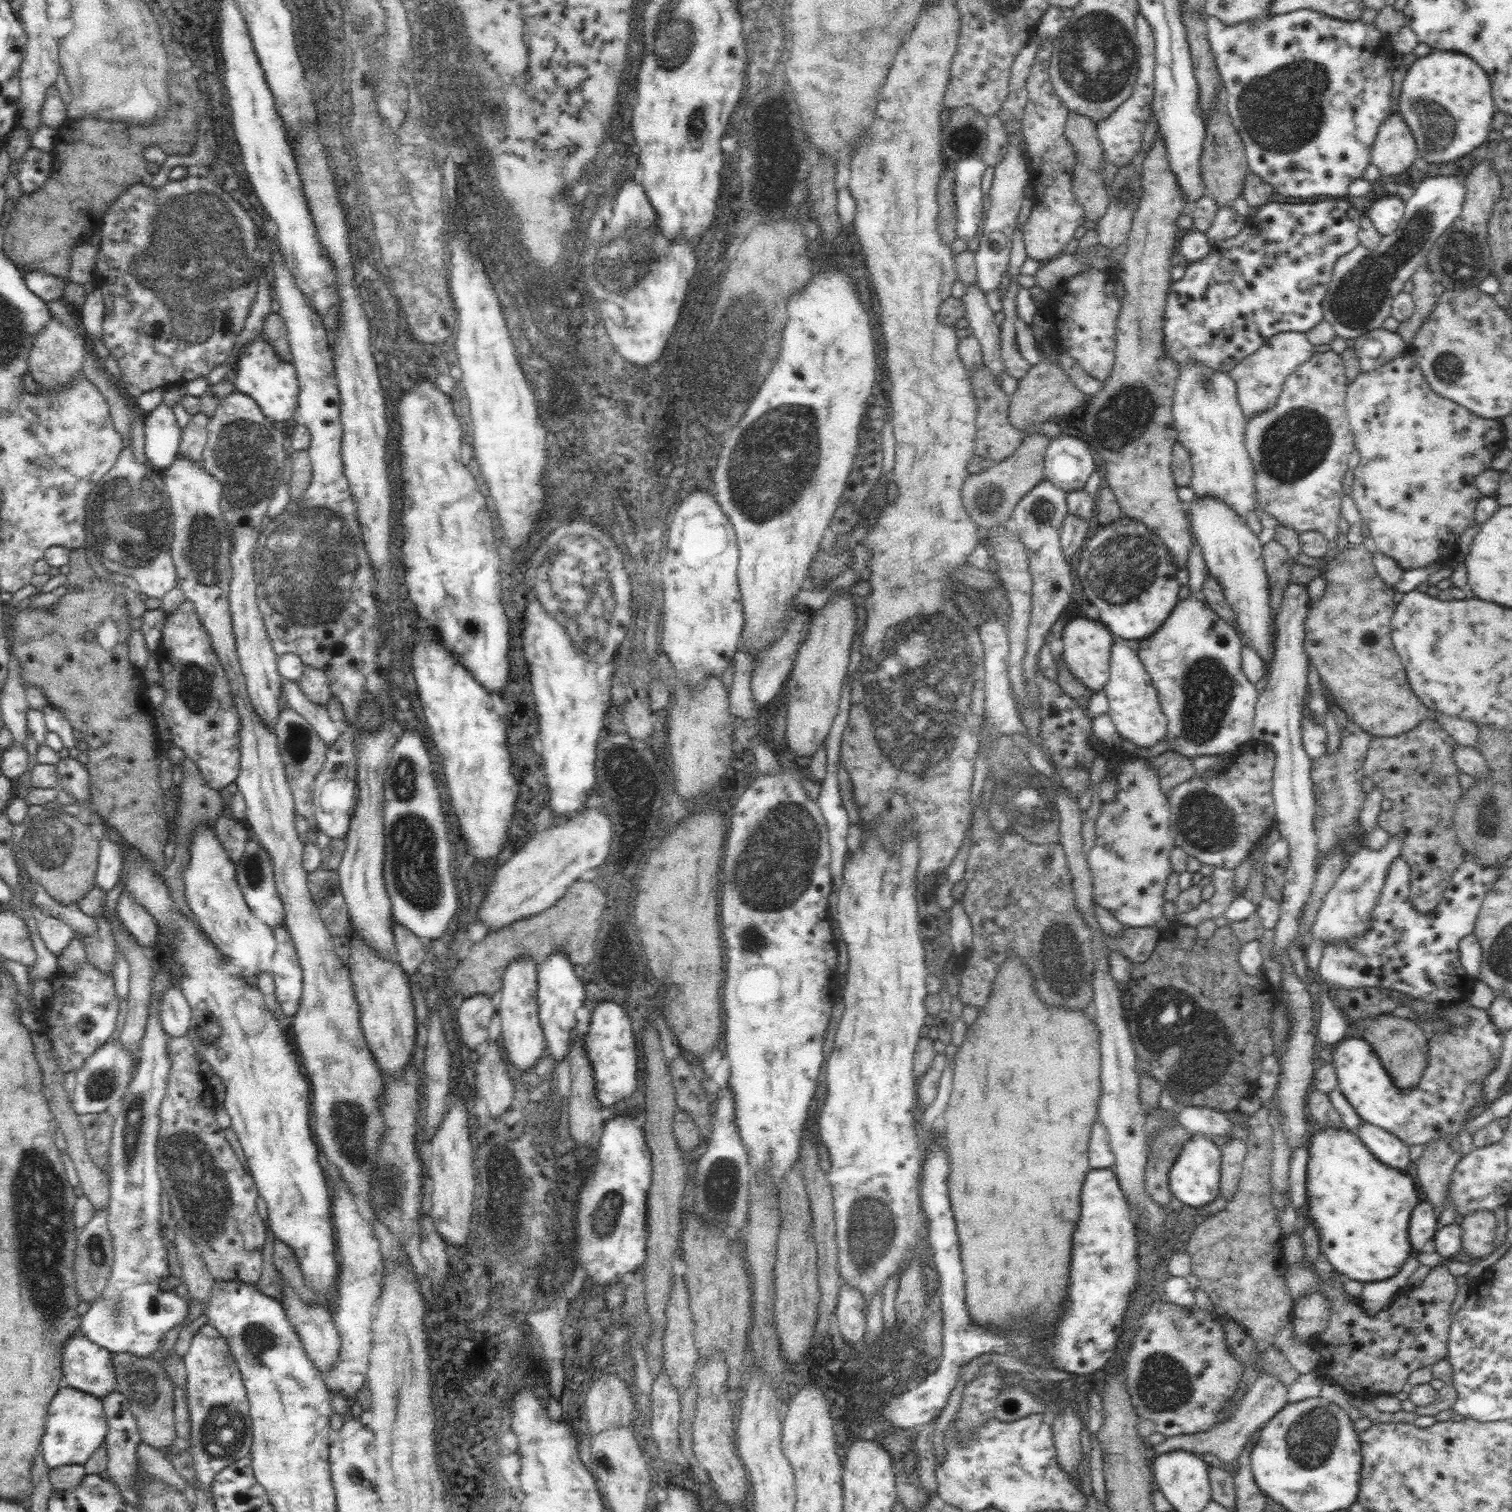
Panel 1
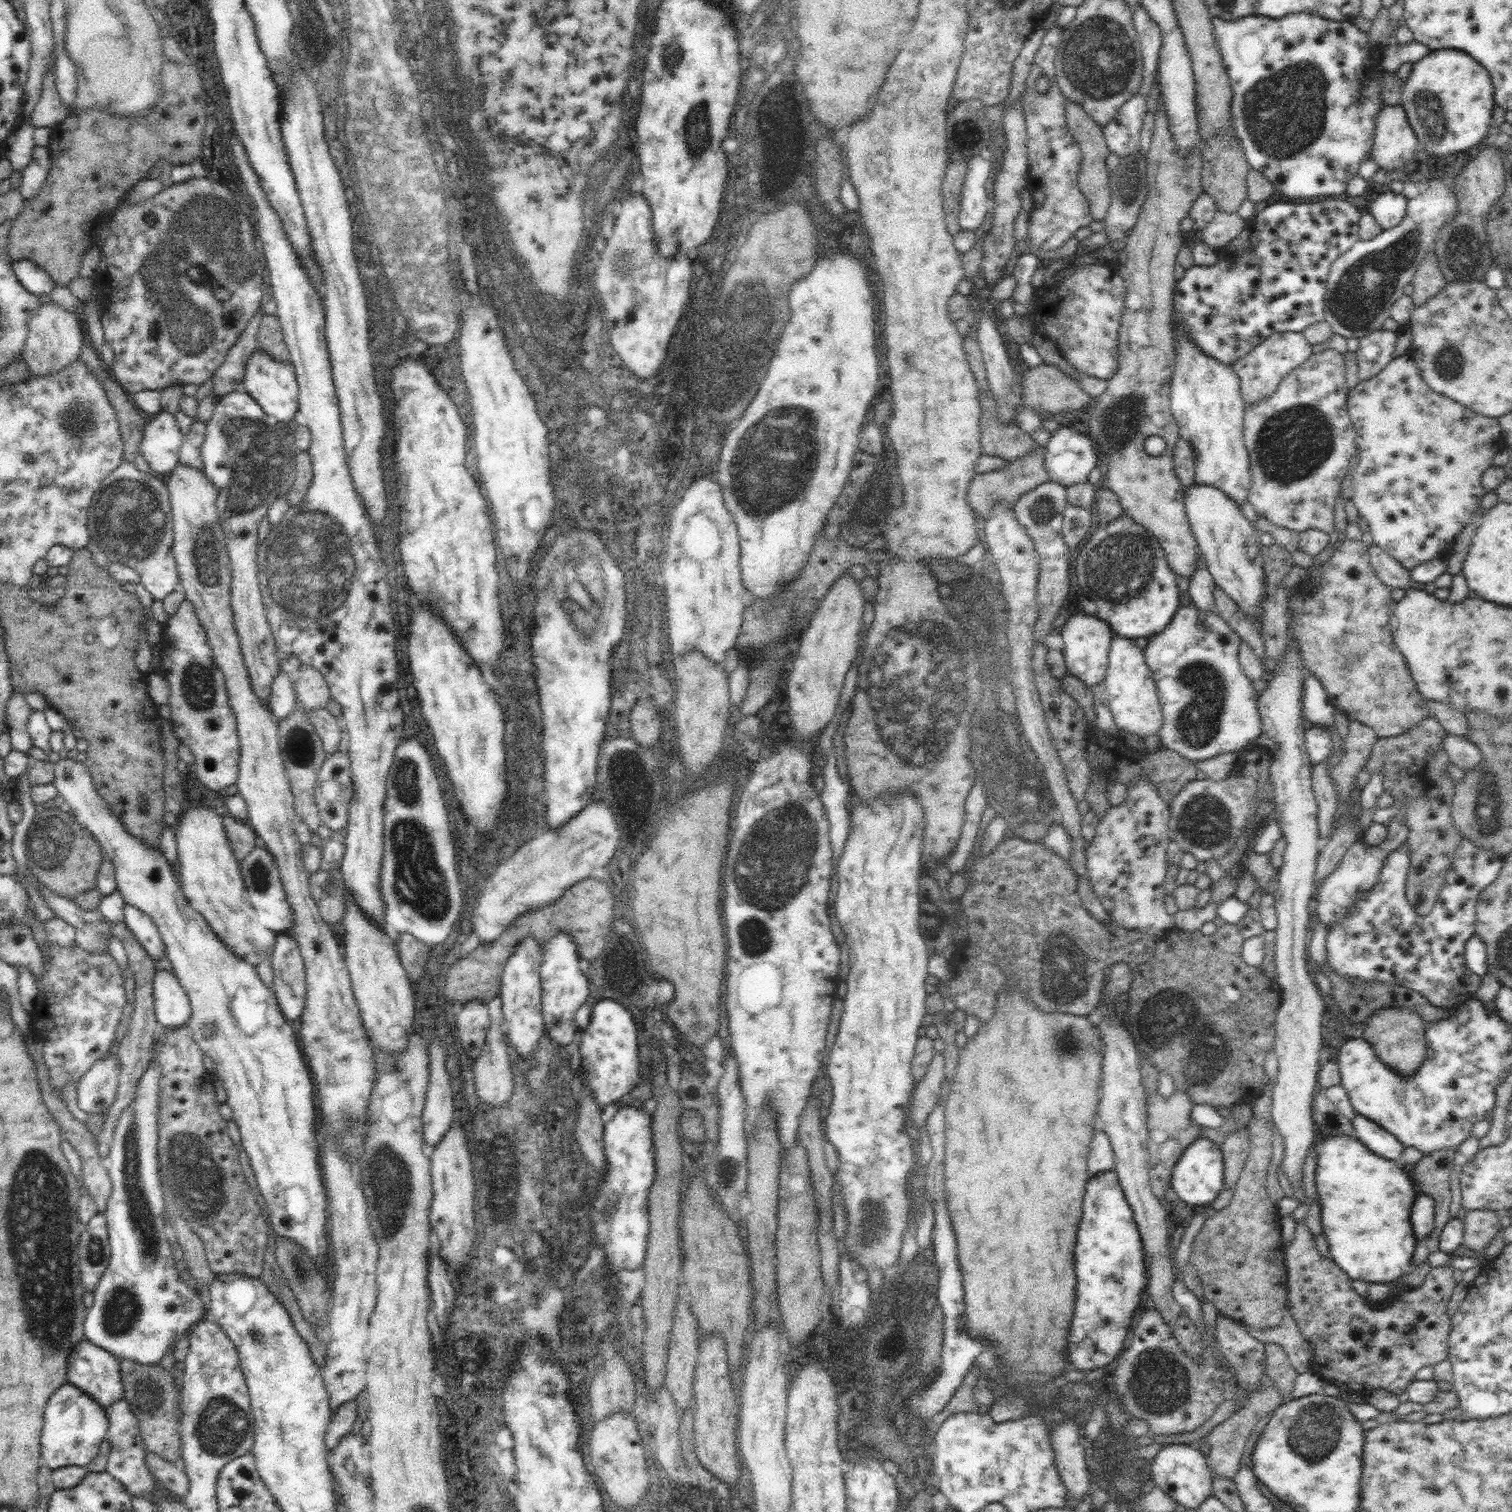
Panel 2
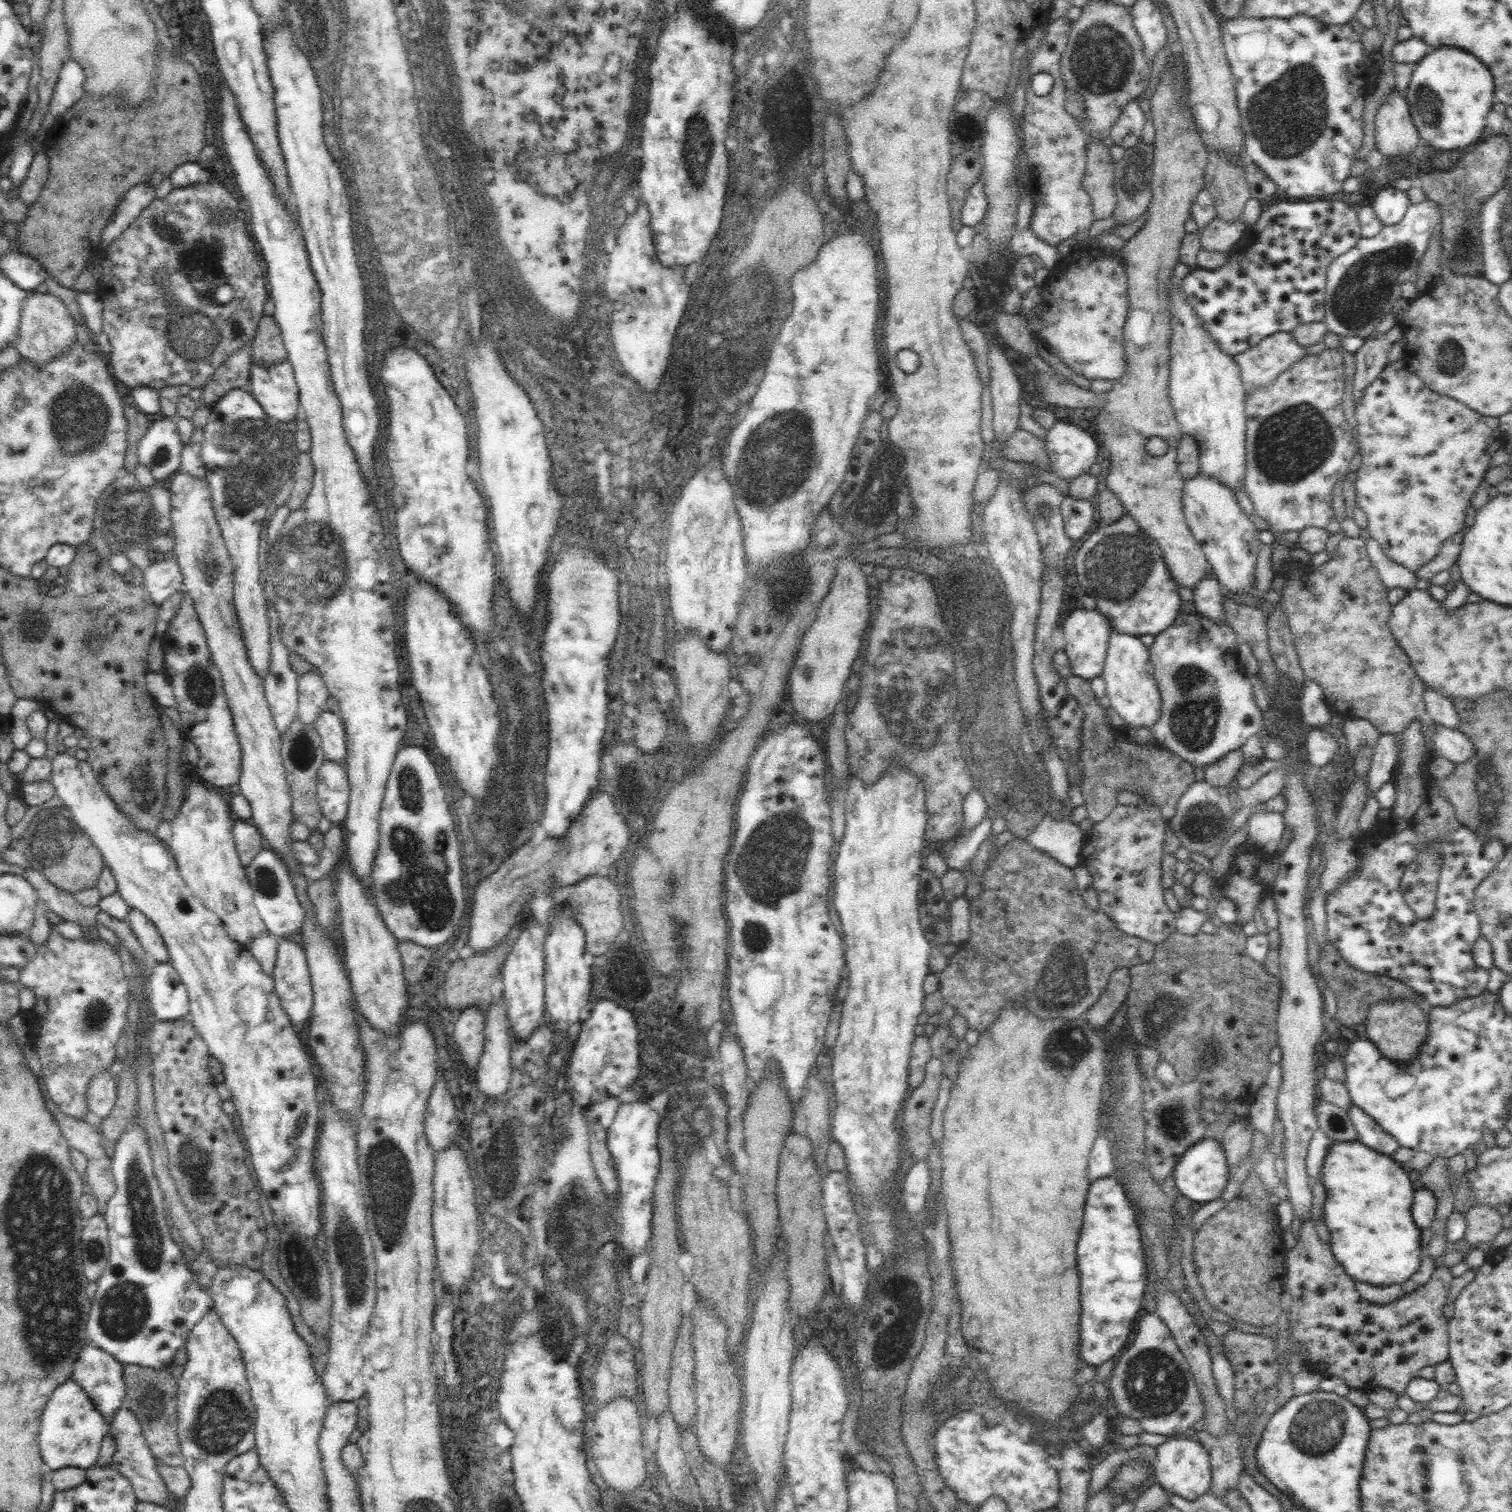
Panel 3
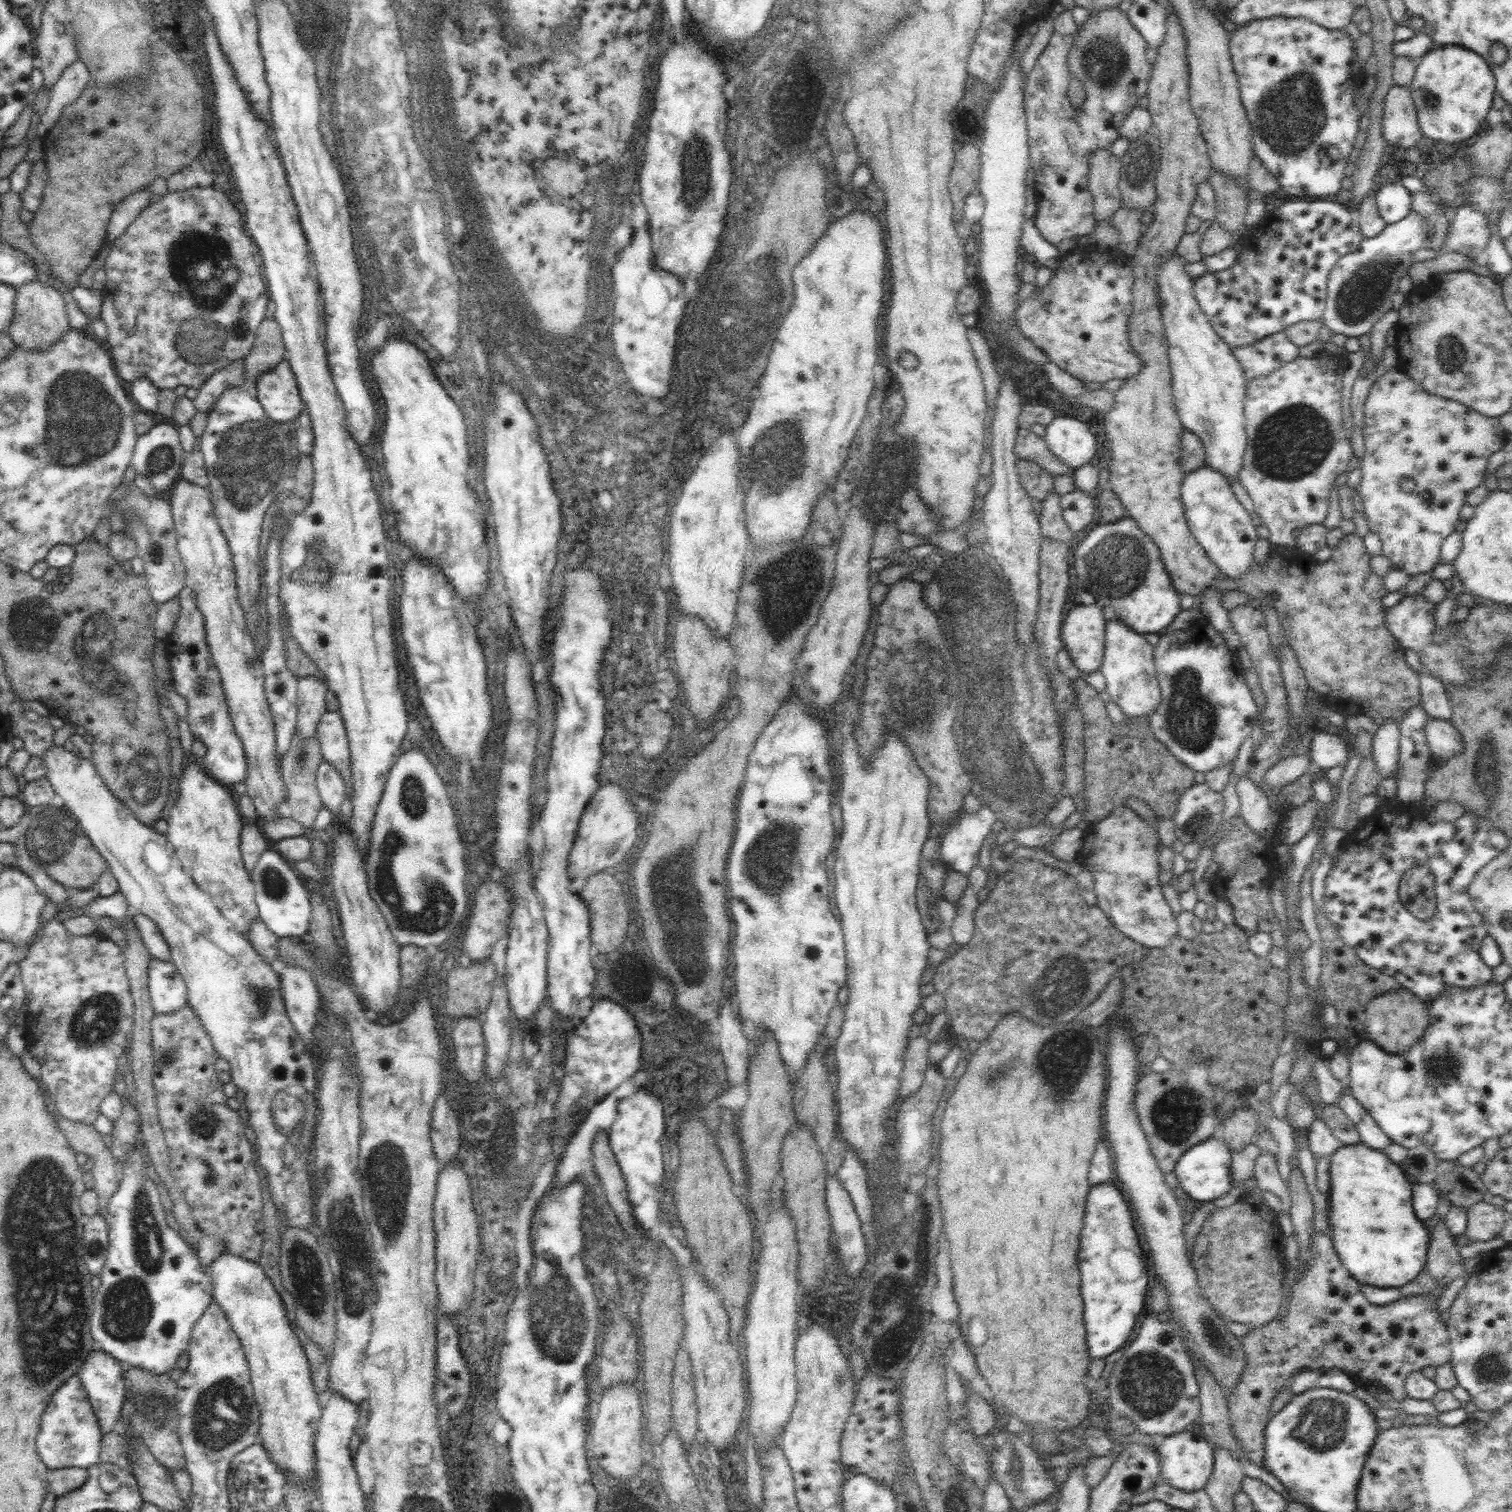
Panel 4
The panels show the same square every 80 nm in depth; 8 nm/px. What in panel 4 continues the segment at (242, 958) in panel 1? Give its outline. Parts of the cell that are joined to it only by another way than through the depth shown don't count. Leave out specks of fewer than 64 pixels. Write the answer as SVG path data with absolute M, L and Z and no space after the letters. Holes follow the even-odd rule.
M188 756L187 759L178 779L178 800L165 809L167 839L172 843L184 872L208 894L221 915L232 922L236 932L248 936L251 924L259 918L259 908L255 903L251 874L247 872L241 857L240 833L243 824L239 806L202 765Z

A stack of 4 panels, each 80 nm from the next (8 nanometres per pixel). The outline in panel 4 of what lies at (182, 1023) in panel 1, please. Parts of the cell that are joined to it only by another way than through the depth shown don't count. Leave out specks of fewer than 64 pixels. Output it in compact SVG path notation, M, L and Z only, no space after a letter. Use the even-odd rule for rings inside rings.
M151 957L147 973L149 996L155 1012L170 1014L188 1002L186 983L171 960Z

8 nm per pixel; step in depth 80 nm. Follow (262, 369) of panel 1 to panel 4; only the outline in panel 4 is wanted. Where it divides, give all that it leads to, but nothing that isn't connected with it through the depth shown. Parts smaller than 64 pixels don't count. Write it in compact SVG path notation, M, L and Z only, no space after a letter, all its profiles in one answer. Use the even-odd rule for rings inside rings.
M286 358L270 372L260 373L256 382L257 399L264 413L276 423L288 424L299 419L304 409L294 373Z

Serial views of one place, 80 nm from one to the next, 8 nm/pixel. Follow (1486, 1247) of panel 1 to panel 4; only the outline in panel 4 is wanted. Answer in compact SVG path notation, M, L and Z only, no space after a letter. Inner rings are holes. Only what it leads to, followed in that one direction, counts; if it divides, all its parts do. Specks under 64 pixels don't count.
M1485 1199L1467 1209L1466 1235L1472 1242L1487 1242L1501 1236L1508 1214Z

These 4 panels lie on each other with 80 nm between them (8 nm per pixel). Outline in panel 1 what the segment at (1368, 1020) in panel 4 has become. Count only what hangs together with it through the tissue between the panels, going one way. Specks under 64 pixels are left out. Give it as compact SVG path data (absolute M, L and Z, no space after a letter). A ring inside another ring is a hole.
M1397 1012L1390 1015L1386 1013L1378 1019L1372 1018L1372 1024L1364 1032L1364 1040L1377 1054L1397 1088L1407 1092L1420 1082L1424 1069L1428 1066L1428 1037L1415 1019Z

